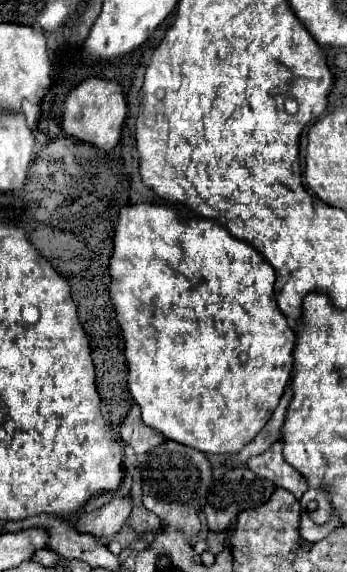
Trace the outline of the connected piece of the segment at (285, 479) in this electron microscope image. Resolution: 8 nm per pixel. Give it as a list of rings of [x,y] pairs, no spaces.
[[[274,442],[268,452],[250,458],[248,468],[252,468],[252,472],[256,472],[258,476],[264,476],[266,480],[272,480],[276,486],[286,488],[296,498],[302,498],[302,494],[306,492],[306,480],[284,460],[282,448],[282,442]]]

